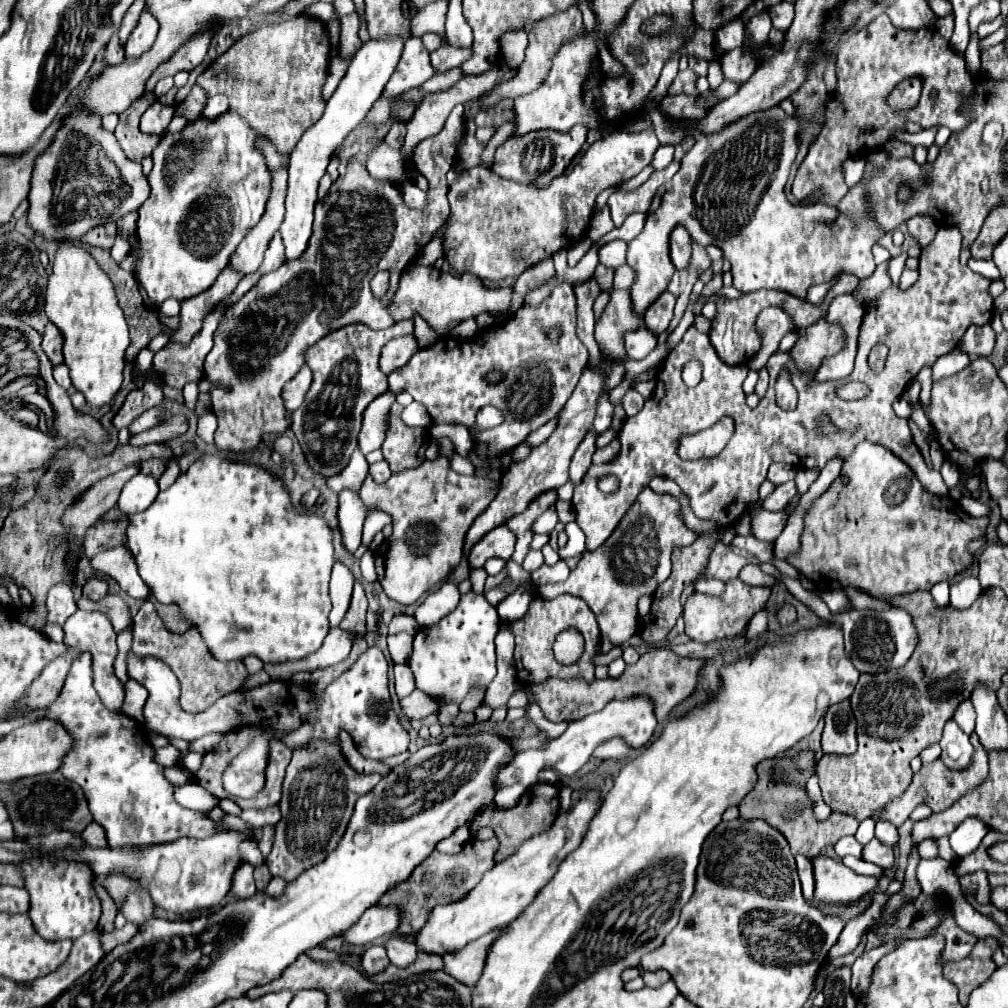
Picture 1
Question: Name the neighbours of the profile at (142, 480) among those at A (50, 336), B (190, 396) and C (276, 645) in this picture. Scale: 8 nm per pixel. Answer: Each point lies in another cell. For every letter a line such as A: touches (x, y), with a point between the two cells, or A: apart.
A: apart
B: apart
C: touches (145, 509)

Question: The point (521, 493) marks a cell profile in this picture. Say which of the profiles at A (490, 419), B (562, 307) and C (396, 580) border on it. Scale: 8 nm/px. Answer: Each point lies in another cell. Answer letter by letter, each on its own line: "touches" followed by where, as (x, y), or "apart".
A: apart
B: touches (572, 392)
C: touches (477, 517)

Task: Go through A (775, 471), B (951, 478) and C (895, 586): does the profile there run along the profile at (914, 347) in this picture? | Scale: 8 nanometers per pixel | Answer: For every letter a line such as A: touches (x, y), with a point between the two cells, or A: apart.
A: touches (780, 461)
B: touches (943, 479)
C: touches (903, 462)

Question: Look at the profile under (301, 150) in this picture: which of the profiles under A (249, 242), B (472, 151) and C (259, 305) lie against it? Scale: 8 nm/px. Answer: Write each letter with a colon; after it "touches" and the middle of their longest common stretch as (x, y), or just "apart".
A: touches (285, 197)
B: apart
C: touches (311, 233)

